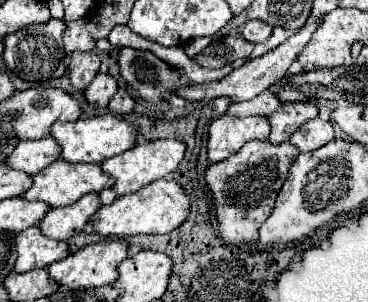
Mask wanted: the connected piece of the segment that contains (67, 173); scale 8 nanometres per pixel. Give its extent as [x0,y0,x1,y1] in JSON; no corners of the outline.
[22,159,114,207]

